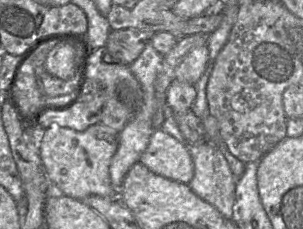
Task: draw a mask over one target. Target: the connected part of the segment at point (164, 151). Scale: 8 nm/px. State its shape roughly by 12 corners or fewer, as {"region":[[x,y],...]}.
{"region":[[151,135],[140,162],[157,175],[188,184],[194,163],[186,144]]}

